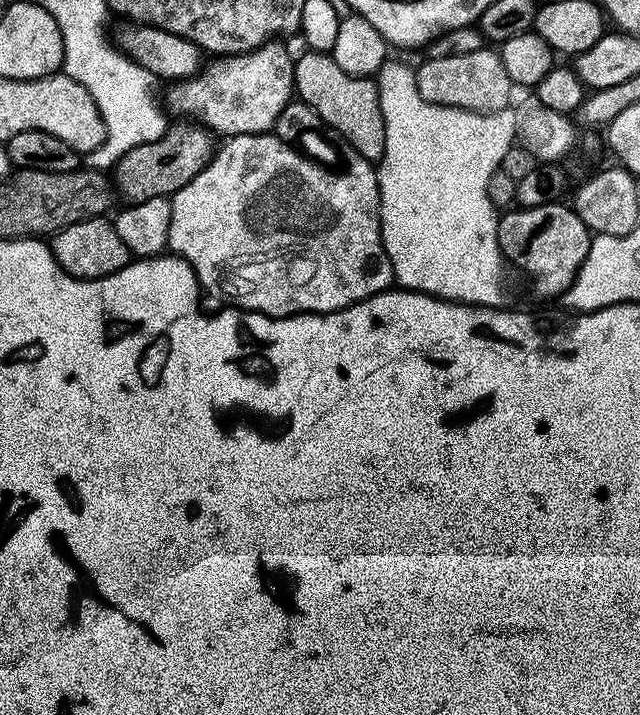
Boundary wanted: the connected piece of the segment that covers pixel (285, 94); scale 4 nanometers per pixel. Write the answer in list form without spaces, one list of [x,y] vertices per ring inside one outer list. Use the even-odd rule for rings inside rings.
[[[269,42],[249,52],[209,59],[212,61],[207,61],[196,75],[169,87],[167,111],[176,115],[173,117],[202,124],[221,138],[271,133],[278,114],[294,98],[294,56],[280,43],[284,42]]]

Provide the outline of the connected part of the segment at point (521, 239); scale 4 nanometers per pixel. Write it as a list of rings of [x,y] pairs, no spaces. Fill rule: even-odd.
[[[564,202],[529,208],[513,207],[499,217],[496,233],[505,261],[528,275],[538,295],[556,297],[567,292],[582,262],[586,262],[593,237],[586,222],[578,218],[575,207],[568,205],[567,208]]]

